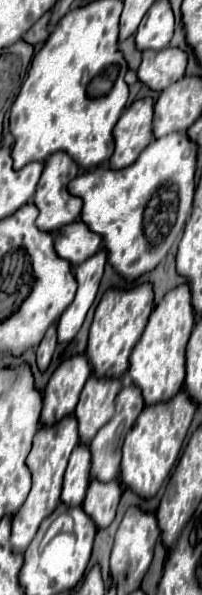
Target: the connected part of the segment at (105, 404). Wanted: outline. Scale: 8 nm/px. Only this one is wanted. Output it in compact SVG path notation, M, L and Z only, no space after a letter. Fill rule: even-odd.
M96 375L88 377L88 383L82 389L80 401L76 405L76 419L78 419L78 433L80 441L88 443L98 429L108 423L114 413L116 395L122 387L120 379L96 379Z

